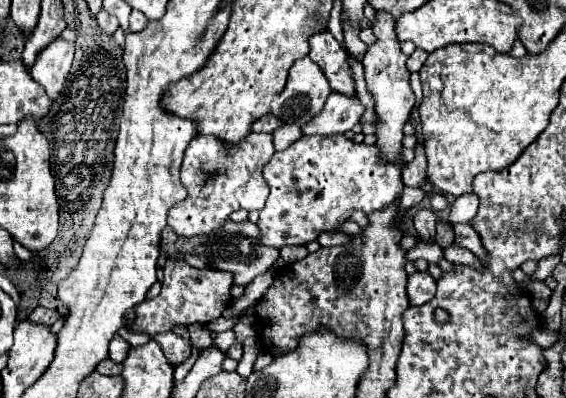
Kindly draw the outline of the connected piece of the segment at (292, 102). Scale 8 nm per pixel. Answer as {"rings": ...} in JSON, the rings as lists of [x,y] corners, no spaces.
{"rings":[[[310,57],[298,59],[290,69],[284,91],[272,101],[270,113],[282,123],[296,123],[302,127],[322,111],[330,91],[322,69],[318,69]]]}

